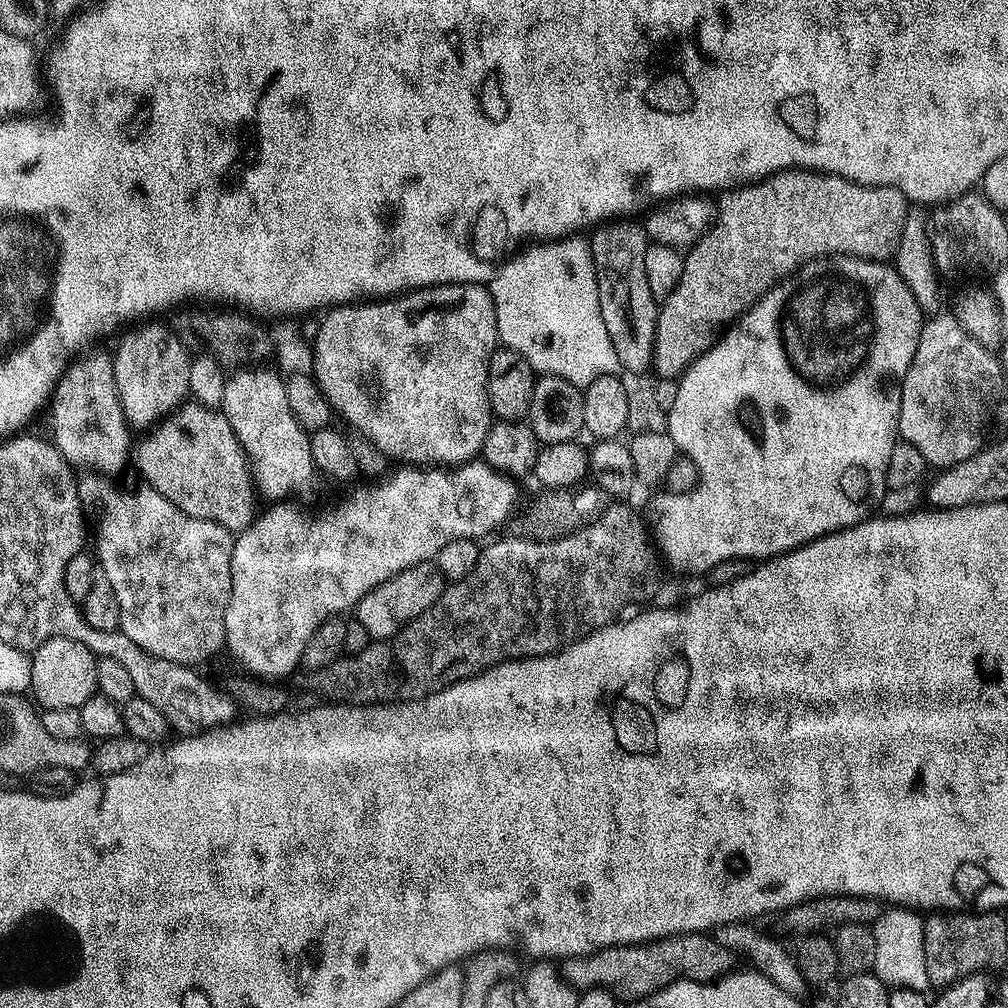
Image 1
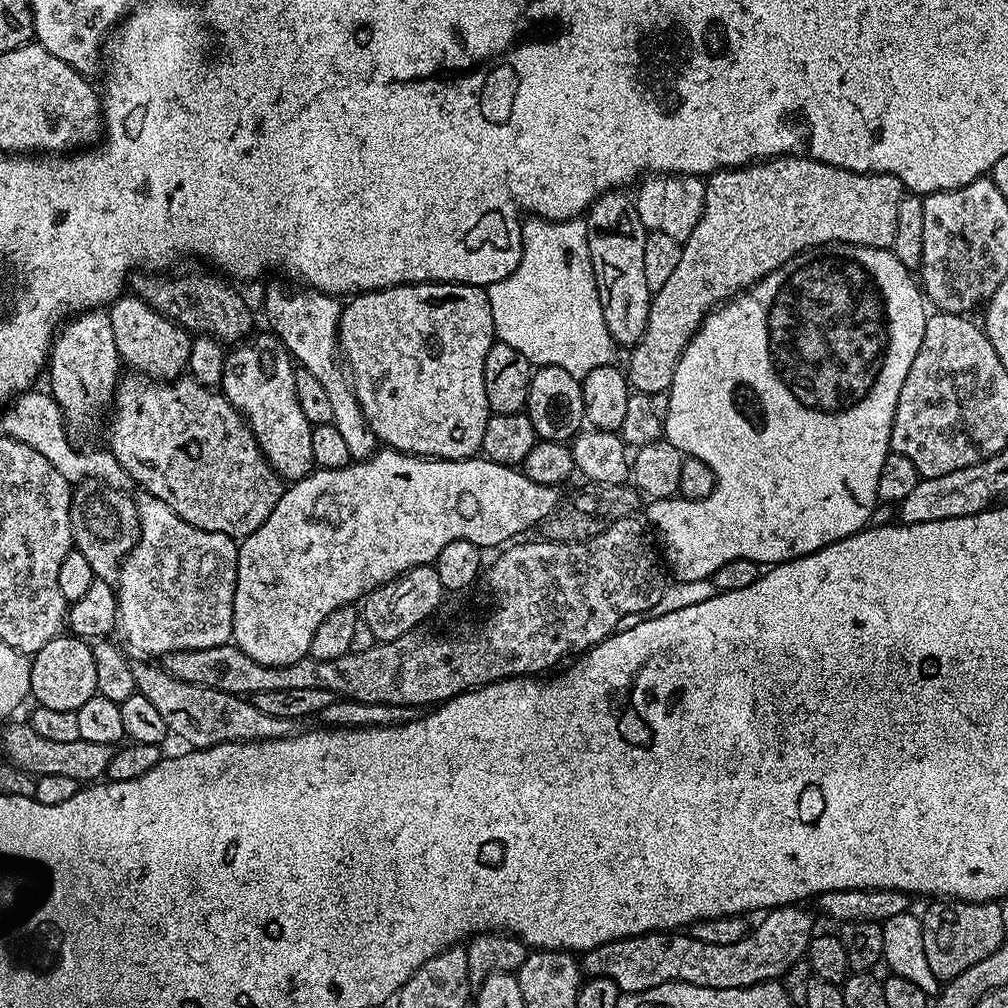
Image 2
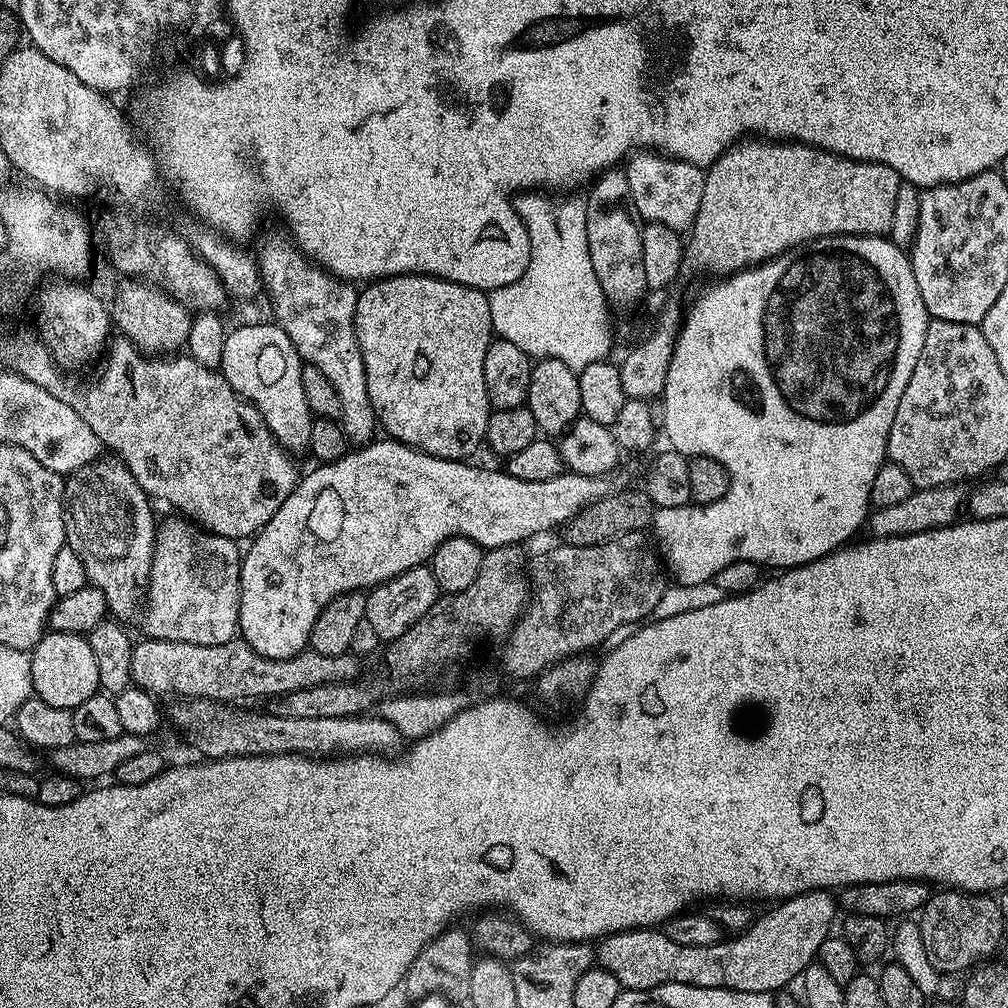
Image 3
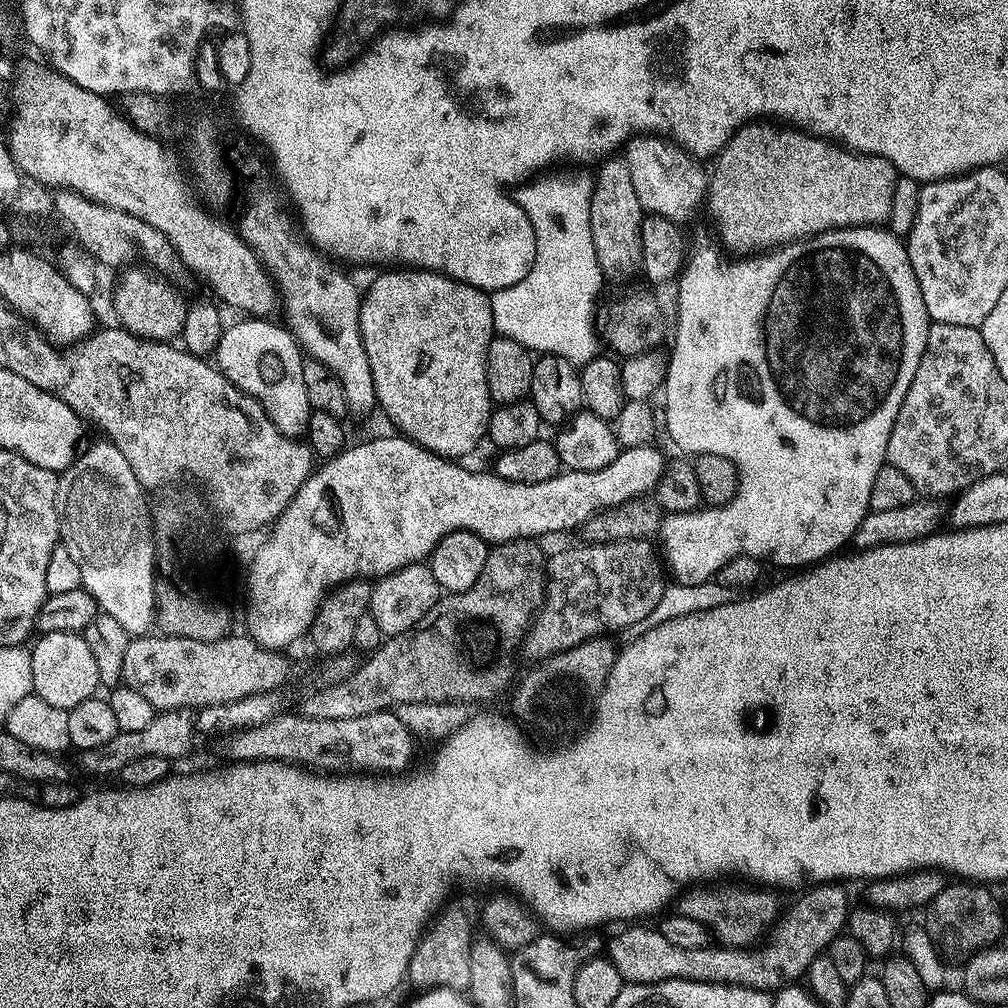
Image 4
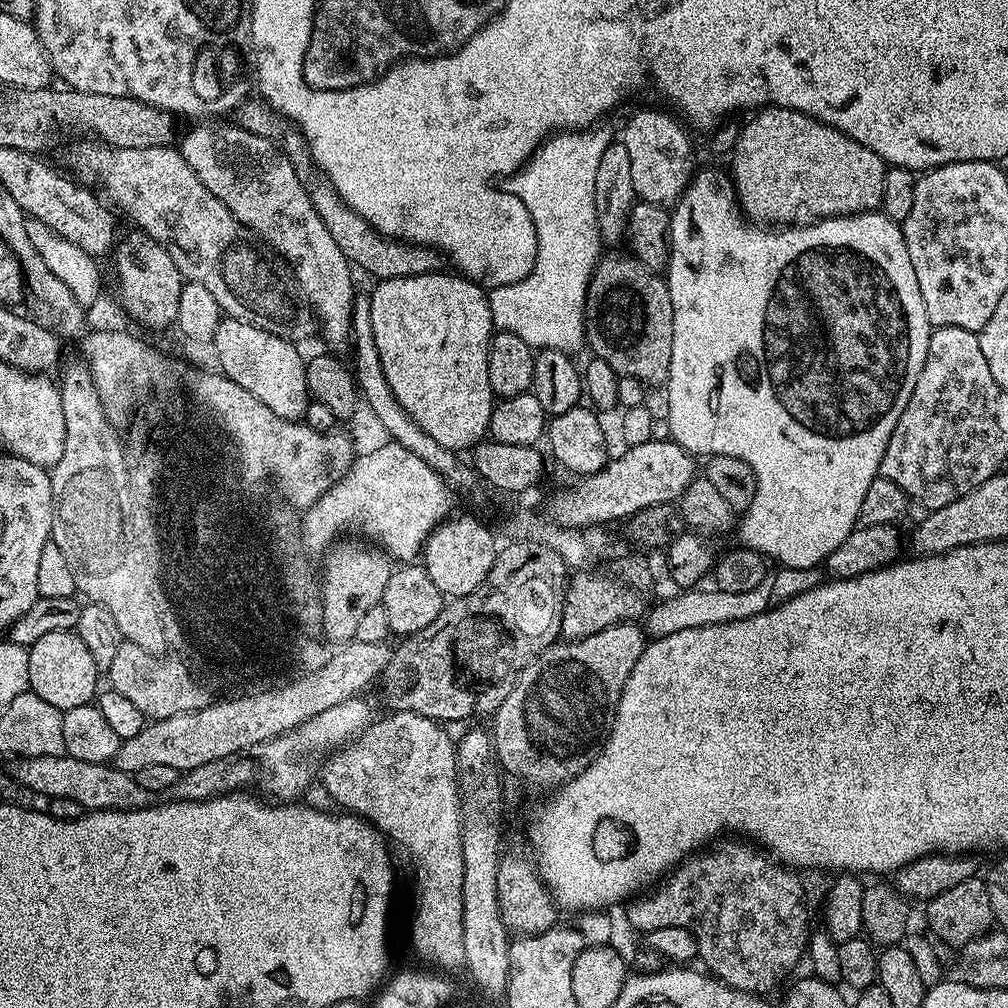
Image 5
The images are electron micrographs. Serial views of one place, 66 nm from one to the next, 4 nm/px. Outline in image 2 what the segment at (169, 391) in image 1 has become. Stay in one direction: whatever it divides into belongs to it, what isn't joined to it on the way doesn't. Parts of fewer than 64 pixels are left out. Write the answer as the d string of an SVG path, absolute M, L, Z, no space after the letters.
M124 294L112 301L108 312L110 322L114 326L114 342L118 346L118 354L125 365L128 364L133 373L143 374L150 380L157 382L167 382L185 375L190 358L190 346L193 337L185 329L173 320L163 316L161 312L156 312L148 305L147 300L140 299L135 294Z

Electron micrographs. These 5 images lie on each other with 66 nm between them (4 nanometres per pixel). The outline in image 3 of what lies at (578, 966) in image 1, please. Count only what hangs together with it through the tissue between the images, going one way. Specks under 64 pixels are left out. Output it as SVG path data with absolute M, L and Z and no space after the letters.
M821 890L819 892L803 892L803 894L801 894L800 896L791 896L788 900L779 901L779 903L777 903L775 906L769 908L772 909L770 909L769 912L766 913L765 916L762 917L761 920L757 922L757 924L755 921L755 923L753 923L751 927L749 927L746 931L743 931L740 935L737 935L740 936L737 938L737 940L728 940L728 938L724 938L721 939L720 943L715 944L714 946L678 946L678 942L670 942L670 938L666 938L666 934L664 933L664 931L657 930L656 928L631 928L630 931L628 932L609 932L607 936L603 937L603 939L601 939L599 943L595 945L594 960L595 963L599 965L599 967L605 968L607 972L609 972L610 974L614 974L614 978L618 978L618 982L620 983L621 989L631 990L634 992L641 992L642 990L650 990L654 986L662 986L663 984L689 984L690 986L698 986L699 988L729 988L730 990L734 990L735 992L766 992L769 994L776 994L779 993L781 990L784 990L784 989L779 990L779 988L786 987L787 984L791 982L791 980L799 981L801 977L803 977L804 972L808 969L808 967L810 967L811 964L814 963L814 961L817 959L817 957L819 957L822 942L826 942L828 940L828 937L833 935L834 928L832 928L832 923L834 923L836 920L836 908L838 909L838 900L837 897L833 895L831 891L828 890Z

